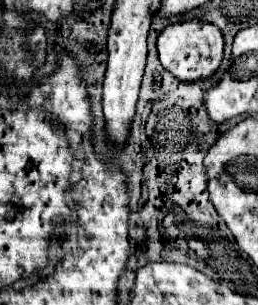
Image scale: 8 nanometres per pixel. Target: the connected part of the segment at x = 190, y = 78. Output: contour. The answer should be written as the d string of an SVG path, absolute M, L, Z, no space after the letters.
M193 17L187 21L167 25L157 37L157 51L161 65L169 73L173 73L183 83L193 83L213 75L219 69L223 59L223 35L213 23L199 21Z

